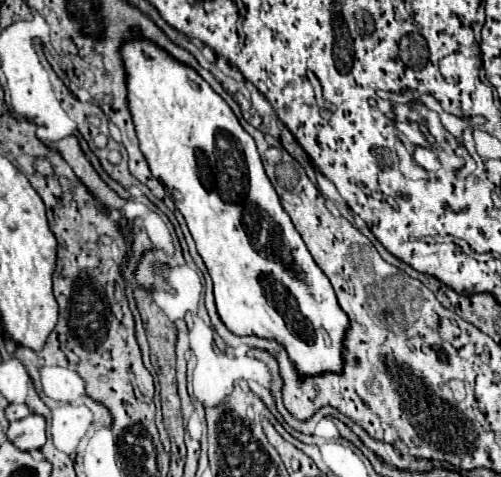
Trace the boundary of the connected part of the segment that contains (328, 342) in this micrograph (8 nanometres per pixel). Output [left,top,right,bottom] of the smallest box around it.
[121,38,349,376]

